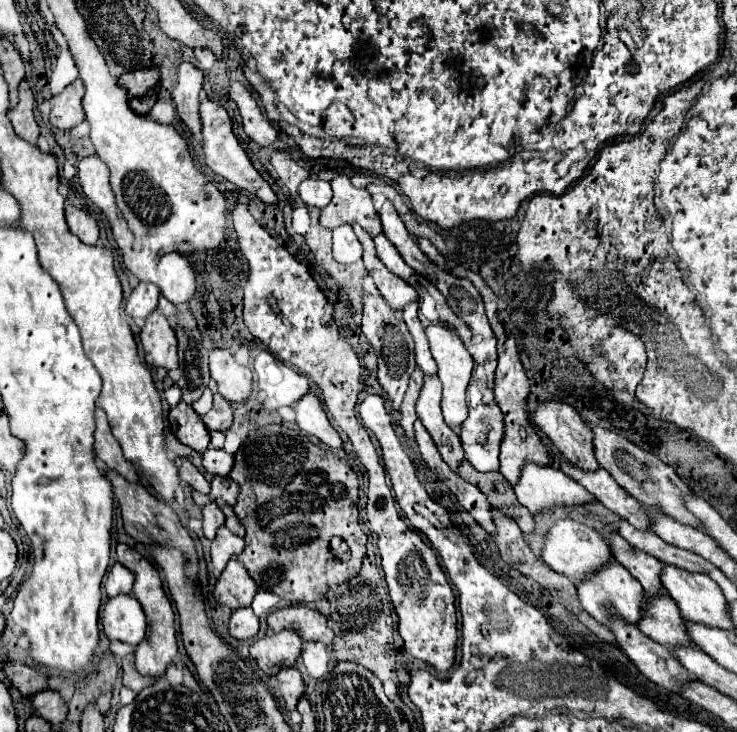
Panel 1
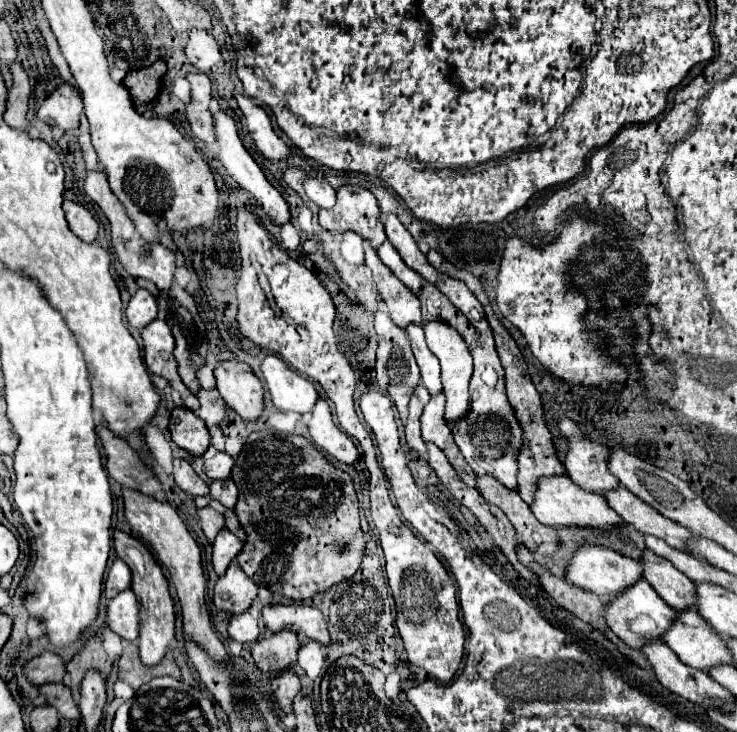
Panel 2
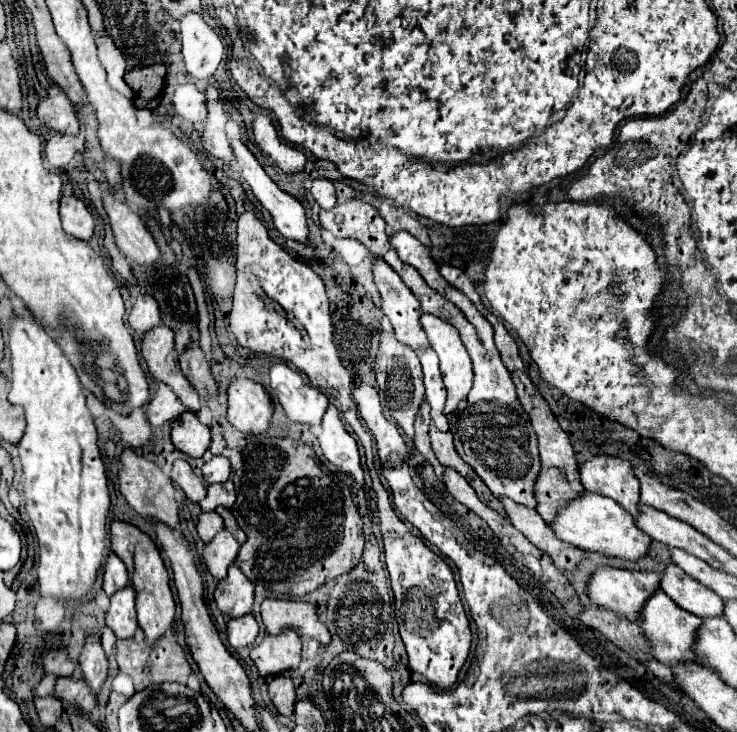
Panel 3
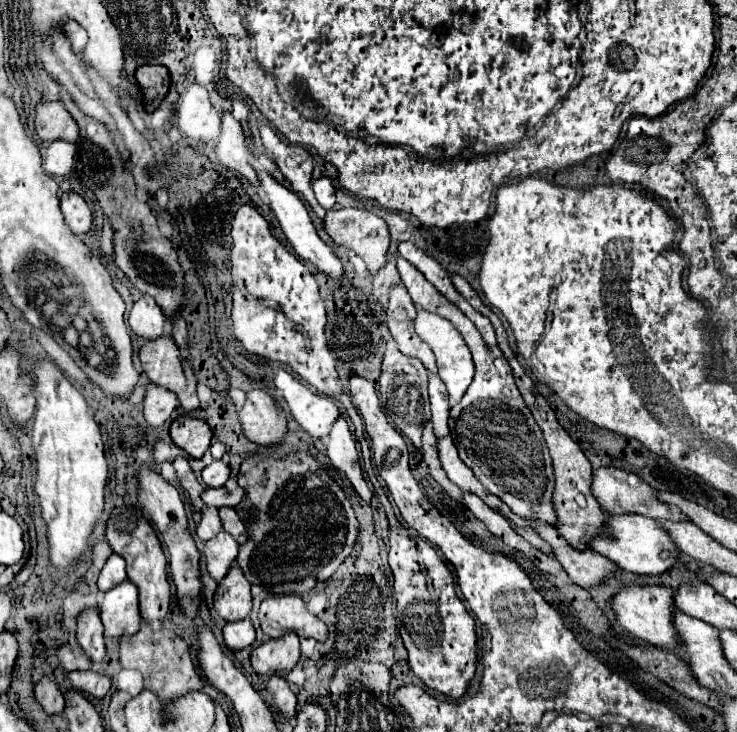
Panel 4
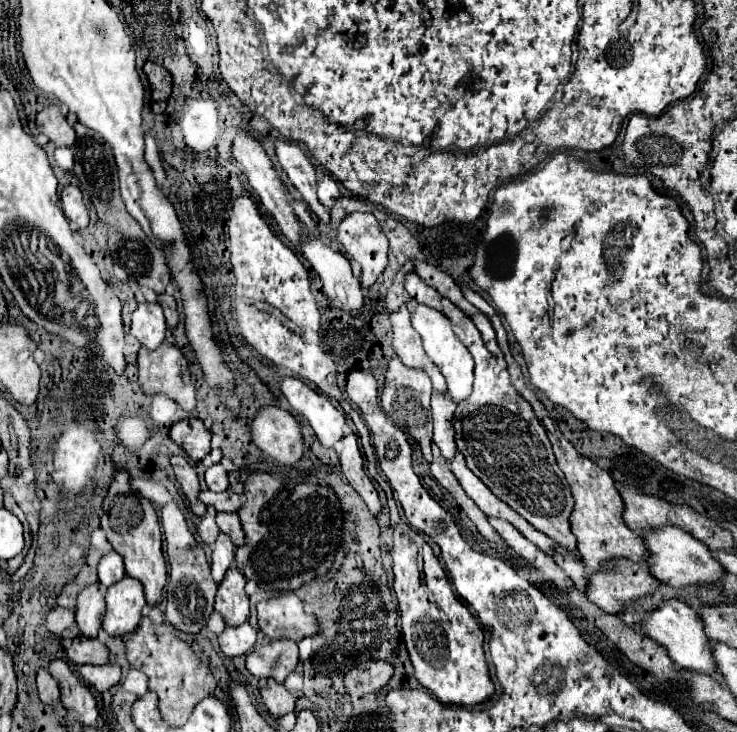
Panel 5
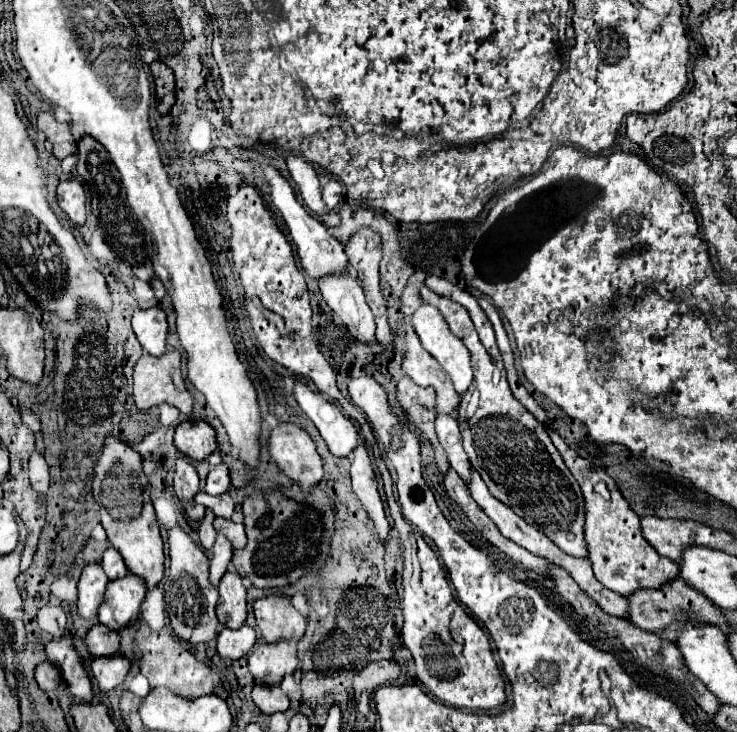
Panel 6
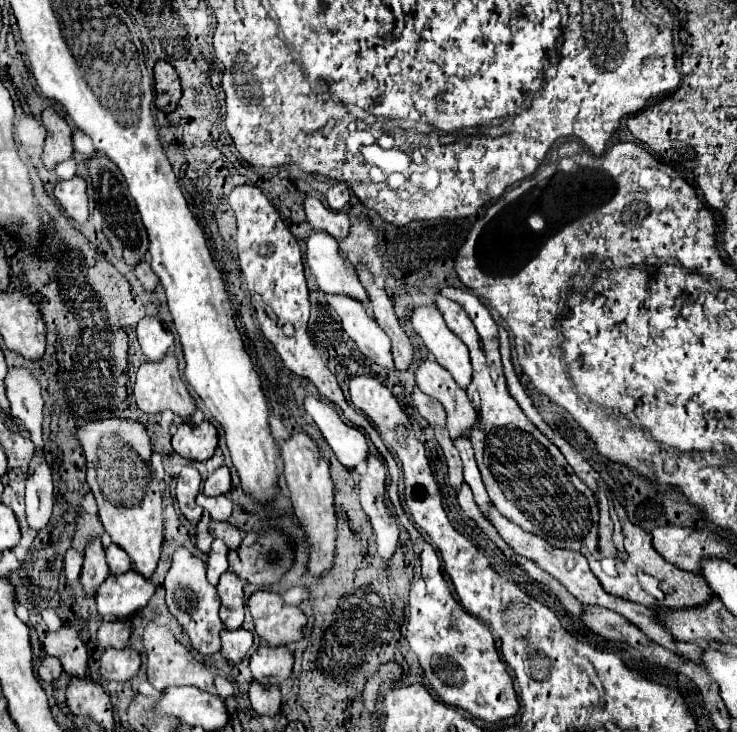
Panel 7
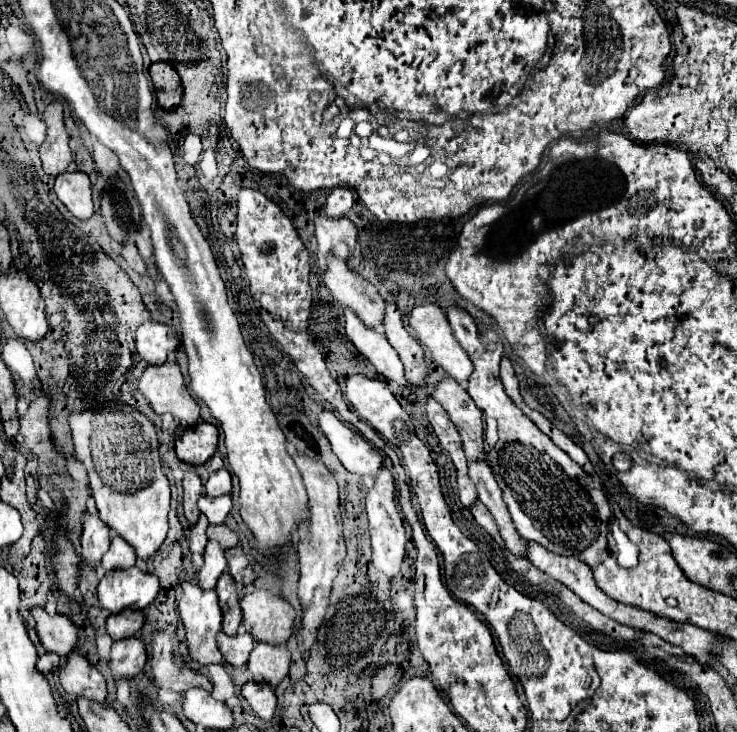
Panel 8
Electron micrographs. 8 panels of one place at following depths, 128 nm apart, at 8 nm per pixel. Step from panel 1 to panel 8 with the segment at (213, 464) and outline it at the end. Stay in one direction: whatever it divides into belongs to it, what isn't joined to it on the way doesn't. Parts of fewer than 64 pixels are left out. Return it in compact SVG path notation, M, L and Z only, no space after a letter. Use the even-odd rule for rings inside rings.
M226 468L214 472L214 474L208 478L208 482L206 482L206 486L204 486L204 492L206 492L208 496L212 496L212 498L216 498L216 496L224 496L224 494L230 494L230 492L232 492L230 472L228 472Z

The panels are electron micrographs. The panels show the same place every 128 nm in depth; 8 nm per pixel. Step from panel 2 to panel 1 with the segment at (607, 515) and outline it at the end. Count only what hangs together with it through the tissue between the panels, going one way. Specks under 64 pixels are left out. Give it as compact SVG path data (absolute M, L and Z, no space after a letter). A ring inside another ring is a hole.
M538 464L524 466L514 492L520 504L530 510L530 514L538 514L552 506L582 506L596 500L560 468Z

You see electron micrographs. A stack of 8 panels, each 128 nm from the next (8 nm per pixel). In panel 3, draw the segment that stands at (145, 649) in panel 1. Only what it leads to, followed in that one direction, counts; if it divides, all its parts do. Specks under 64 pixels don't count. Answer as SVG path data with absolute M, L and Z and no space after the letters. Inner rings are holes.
M112 520L110 526L110 542L112 542L112 552L122 558L122 562L128 568L130 582L136 590L136 610L138 610L138 626L144 630L148 644L154 644L164 632L172 626L174 620L174 598L170 594L170 578L166 572L166 566L162 562L162 556L152 542L148 534L144 534L140 528L134 524L122 522L122 520Z

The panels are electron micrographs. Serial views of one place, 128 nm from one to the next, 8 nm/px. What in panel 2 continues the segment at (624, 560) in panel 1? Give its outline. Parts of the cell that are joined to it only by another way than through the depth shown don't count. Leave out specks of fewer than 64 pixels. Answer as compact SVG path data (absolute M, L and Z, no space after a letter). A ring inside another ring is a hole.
M644 552L644 580L676 610L696 608L696 588L694 582L676 570L668 560L656 556L654 552Z

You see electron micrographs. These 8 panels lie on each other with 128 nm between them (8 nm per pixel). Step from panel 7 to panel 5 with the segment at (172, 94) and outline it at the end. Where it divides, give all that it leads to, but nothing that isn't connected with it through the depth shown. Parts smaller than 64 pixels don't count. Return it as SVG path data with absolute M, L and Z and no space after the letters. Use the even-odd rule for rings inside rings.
M146 62L144 72L146 72L150 88L152 88L152 110L156 114L162 114L166 110L168 98L172 94L172 76L164 66L154 64L154 62Z

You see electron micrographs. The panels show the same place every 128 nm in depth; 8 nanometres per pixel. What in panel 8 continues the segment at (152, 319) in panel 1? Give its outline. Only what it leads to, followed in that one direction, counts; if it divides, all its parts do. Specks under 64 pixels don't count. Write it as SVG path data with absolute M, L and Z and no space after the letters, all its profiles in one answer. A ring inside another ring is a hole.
M176 362L148 366L140 378L138 390L150 400L156 414L170 412L186 426L194 426L200 418L200 406L190 396Z

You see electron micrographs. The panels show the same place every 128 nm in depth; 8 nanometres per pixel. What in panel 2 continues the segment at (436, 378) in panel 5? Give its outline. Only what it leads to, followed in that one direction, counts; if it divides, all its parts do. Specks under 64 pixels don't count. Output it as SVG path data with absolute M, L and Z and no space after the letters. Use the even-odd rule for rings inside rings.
M364 240L364 254L366 254L366 266L372 272L372 280L382 296L382 300L388 306L388 314L392 322L400 328L408 328L408 324L422 324L420 314L420 300L418 296L408 290L384 264L380 264L380 258L376 256L376 250L370 246L368 240Z

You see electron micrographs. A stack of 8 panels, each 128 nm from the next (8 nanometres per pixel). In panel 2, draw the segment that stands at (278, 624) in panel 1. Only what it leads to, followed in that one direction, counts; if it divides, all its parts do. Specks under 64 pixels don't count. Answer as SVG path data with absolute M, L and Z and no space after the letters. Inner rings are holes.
M274 604L262 608L262 618L268 630L280 632L284 628L290 628L294 632L306 634L310 640L330 644L330 634L326 628L326 620L318 608L302 606L302 604Z

